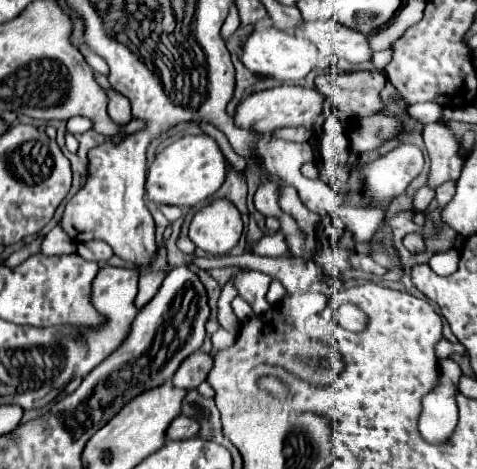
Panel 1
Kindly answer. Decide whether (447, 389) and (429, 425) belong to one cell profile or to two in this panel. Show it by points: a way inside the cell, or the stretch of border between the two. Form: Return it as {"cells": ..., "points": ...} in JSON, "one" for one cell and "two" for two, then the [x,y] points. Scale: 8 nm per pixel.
{"cells":"one","points":[[439,409]]}

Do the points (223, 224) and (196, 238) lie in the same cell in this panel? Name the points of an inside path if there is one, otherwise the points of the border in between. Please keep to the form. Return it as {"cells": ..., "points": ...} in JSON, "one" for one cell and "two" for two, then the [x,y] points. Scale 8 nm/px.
{"cells":"one","points":[[211,236]]}

